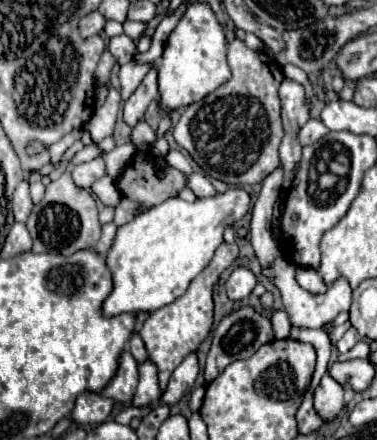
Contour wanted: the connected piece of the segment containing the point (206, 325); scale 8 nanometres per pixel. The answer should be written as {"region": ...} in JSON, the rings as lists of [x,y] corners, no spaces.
{"region":[[[222,244],[212,262],[190,282],[188,290],[174,300],[172,304],[152,312],[148,316],[148,320],[144,322],[142,330],[138,332],[146,344],[148,350],[148,358],[152,360],[152,364],[156,364],[158,368],[158,378],[160,378],[160,388],[164,390],[168,384],[170,374],[174,372],[174,368],[192,352],[196,352],[200,348],[200,344],[206,340],[206,336],[212,330],[212,322],[214,322],[214,304],[212,304],[212,288],[216,284],[216,280],[220,278],[220,274],[238,258],[238,246],[236,244]]]}

